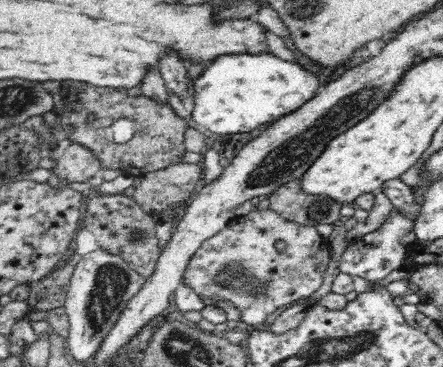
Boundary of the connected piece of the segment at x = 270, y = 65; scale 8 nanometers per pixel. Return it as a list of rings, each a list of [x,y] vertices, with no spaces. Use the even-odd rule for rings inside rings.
[[[235,54],[224,55],[211,63],[207,71],[195,81],[194,103],[190,106],[191,119],[207,129],[209,137],[214,135],[231,135],[231,133],[247,133],[259,129],[265,123],[273,123],[287,113],[293,113],[315,97],[321,86],[319,76],[303,69],[299,64],[279,59],[275,54]]]

